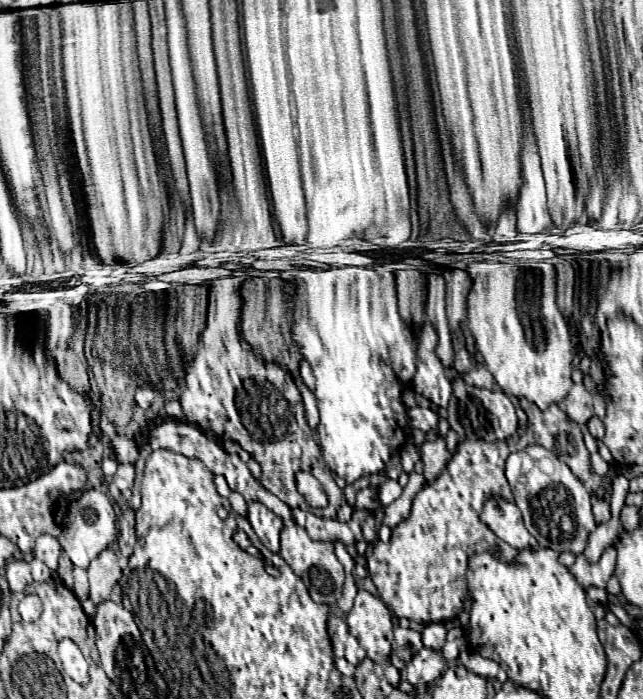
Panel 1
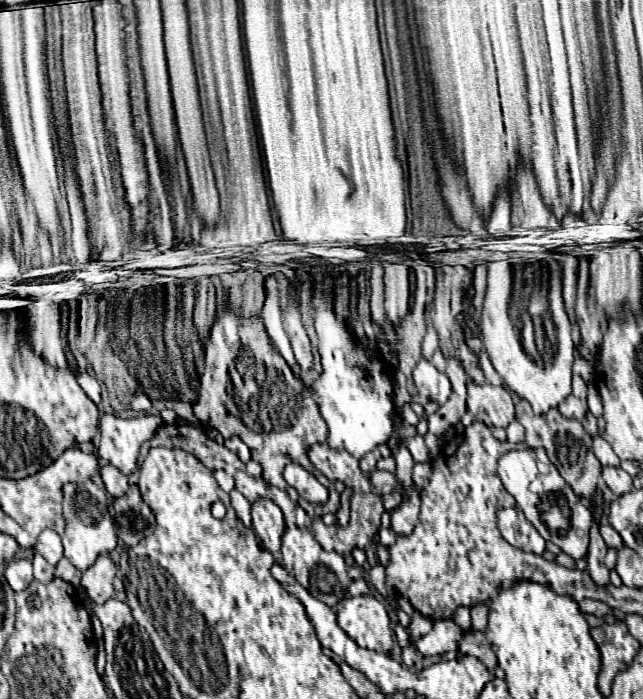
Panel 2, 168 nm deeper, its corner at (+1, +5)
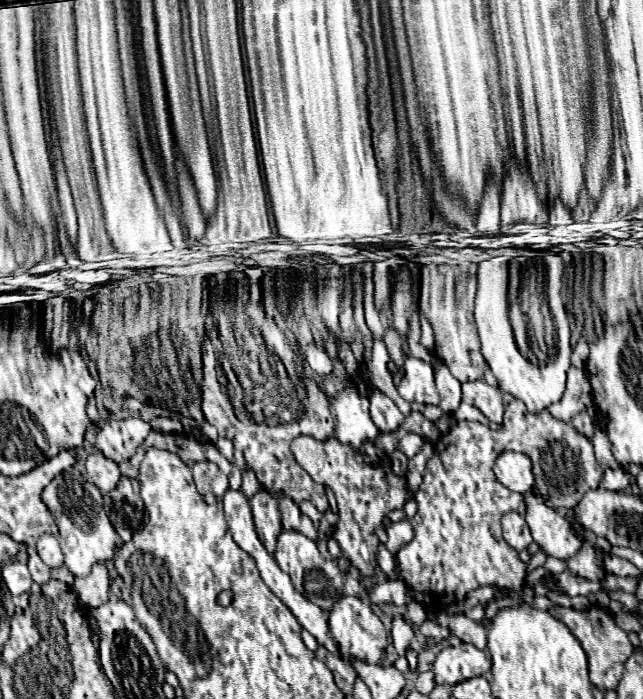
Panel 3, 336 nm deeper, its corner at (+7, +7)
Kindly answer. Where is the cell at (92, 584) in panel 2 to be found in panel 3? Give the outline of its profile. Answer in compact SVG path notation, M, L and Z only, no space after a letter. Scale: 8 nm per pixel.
M104 563L92 565L88 577L76 577L74 581L74 591L78 599L88 607L98 607L104 601L108 601L108 587L110 587L110 579Z

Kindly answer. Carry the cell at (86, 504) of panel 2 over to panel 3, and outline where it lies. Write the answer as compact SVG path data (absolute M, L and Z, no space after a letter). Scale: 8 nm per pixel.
M64 471L52 479L52 483L44 489L42 501L54 515L54 521L60 529L60 547L64 553L64 565L76 575L86 577L90 567L96 561L108 561L114 557L116 549L116 531L104 513L102 495L96 485L86 481L80 473Z

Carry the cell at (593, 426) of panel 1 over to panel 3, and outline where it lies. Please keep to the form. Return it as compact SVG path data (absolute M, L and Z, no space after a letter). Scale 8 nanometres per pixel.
M582 411L582 413L578 413L574 419L572 419L572 425L582 433L582 435L586 435L588 439L592 439L592 433L594 433L594 425L592 425L592 419L590 419L590 415L586 413L586 411Z

